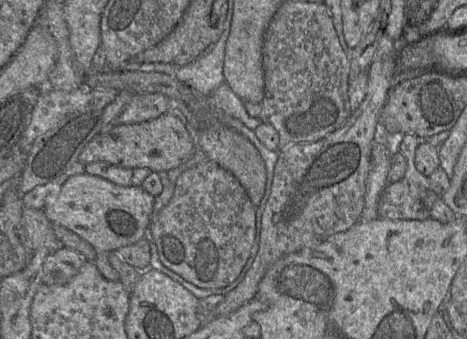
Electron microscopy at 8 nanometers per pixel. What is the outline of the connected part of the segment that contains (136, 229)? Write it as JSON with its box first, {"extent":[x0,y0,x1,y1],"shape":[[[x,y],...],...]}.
{"extent":[44,173,155,281],"shape":[[[88,173],[73,175],[45,198],[44,212],[53,224],[61,225],[89,242],[96,251],[94,264],[110,281],[120,280],[109,262],[109,253],[148,235],[155,197],[141,186],[119,186]]]}

